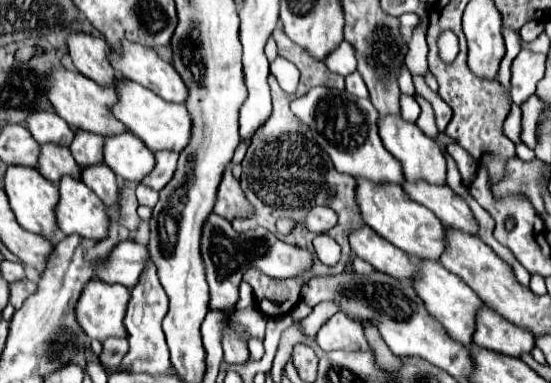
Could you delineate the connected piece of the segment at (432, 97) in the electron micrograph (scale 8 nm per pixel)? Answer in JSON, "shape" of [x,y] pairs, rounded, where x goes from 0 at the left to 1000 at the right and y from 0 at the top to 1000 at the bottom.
{"shape":[[[750,198],[750,209],[753,209],[753,235],[786,277],[786,287],[789,287],[789,313],[793,313],[793,334],[797,334],[797,345],[804,345],[808,329],[811,329],[815,313],[819,313],[819,282],[811,277],[811,266],[808,266],[793,240],[786,240],[786,235],[768,214],[768,198]]]}

